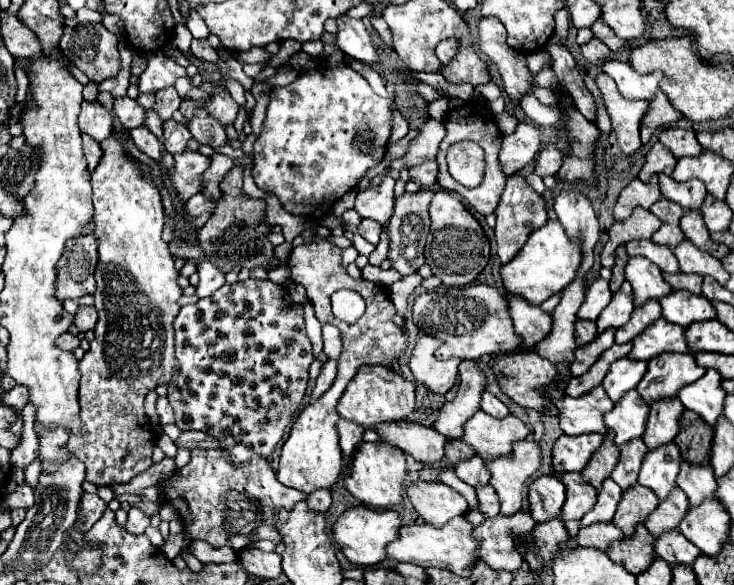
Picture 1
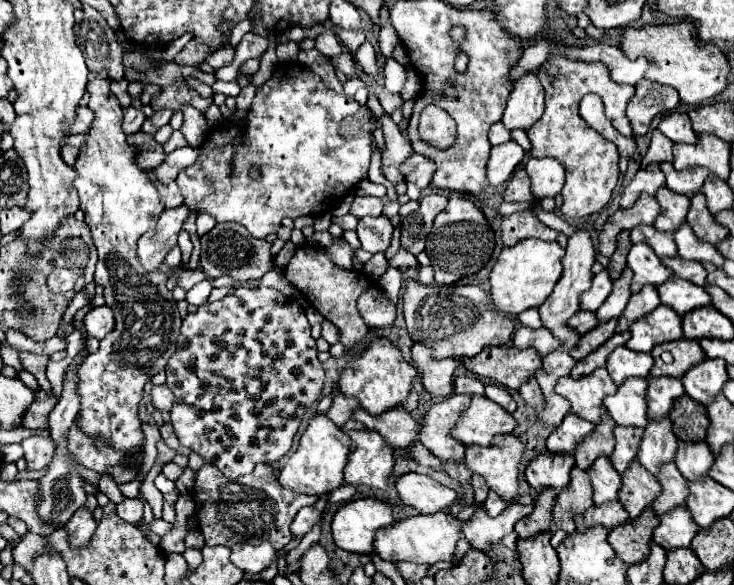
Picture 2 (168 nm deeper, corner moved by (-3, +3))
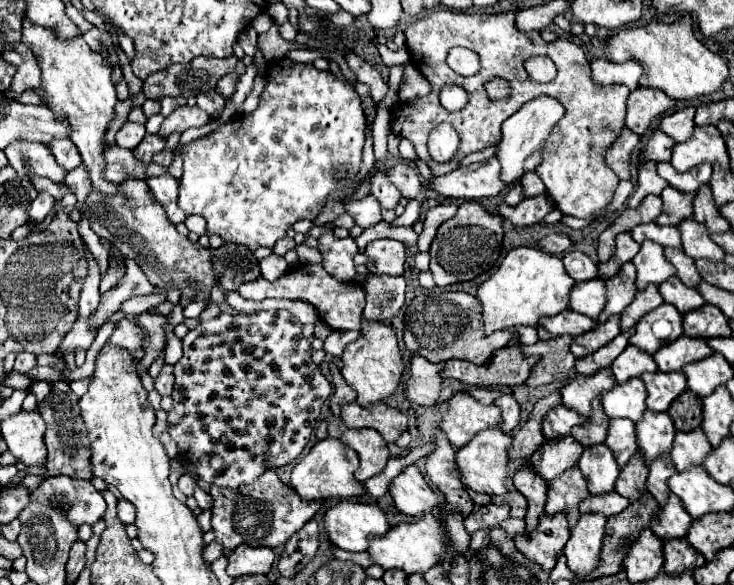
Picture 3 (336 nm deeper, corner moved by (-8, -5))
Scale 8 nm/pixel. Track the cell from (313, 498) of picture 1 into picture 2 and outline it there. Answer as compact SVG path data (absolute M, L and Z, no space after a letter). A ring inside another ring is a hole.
M322 496L316 504L306 506L306 508L302 508L302 510L298 512L298 516L296 516L294 522L292 522L292 536L294 536L294 538L302 538L304 534L308 534L308 532L312 530L314 524L320 522L322 510L324 510L324 506L326 506L326 500L328 500L328 498Z

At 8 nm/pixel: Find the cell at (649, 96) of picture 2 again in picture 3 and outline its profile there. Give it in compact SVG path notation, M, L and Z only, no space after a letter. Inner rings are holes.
M637 88L631 92L627 102L627 128L635 134L643 136L651 122L663 114L667 114L675 106L675 100L671 100L667 94L663 94L657 88Z

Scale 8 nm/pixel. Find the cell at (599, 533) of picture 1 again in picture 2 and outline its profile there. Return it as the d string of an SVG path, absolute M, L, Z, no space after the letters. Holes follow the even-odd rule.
M614 500L614 504L592 506L590 512L577 514L574 520L576 520L576 530L578 532L584 532L586 526L594 526L594 524L602 524L602 526L606 526L610 530L610 528L614 528L618 524L624 524L628 520L628 512L622 508L622 504L618 500ZM584 522L586 522L586 526Z

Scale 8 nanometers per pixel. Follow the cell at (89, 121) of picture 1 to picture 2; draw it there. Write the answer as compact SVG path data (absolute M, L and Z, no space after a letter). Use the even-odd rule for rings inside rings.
M80 106L78 112L76 112L76 118L74 118L74 124L70 124L70 132L72 134L88 132L88 126L90 126L92 118L94 118L94 114L86 106Z

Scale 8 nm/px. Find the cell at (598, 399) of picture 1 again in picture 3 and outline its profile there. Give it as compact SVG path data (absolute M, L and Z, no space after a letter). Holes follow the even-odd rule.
M603 368L595 376L579 376L577 374L567 386L561 388L563 406L575 410L583 418L589 418L593 398L601 396L603 392L607 392L615 386L615 376L609 372L611 372L609 368Z

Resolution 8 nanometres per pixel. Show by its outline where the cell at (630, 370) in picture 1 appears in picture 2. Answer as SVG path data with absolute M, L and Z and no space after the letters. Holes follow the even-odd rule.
M618 346L606 360L606 370L612 376L614 384L622 384L630 376L646 378L654 360L644 352L630 352L626 346Z

